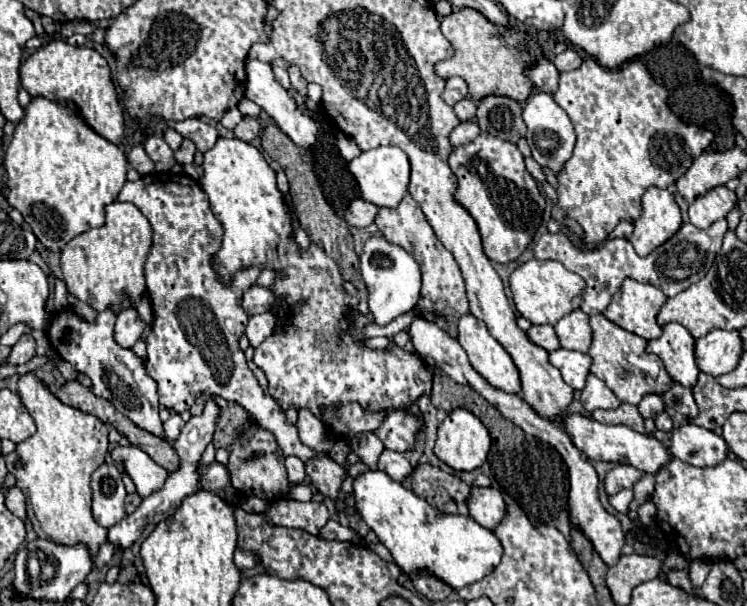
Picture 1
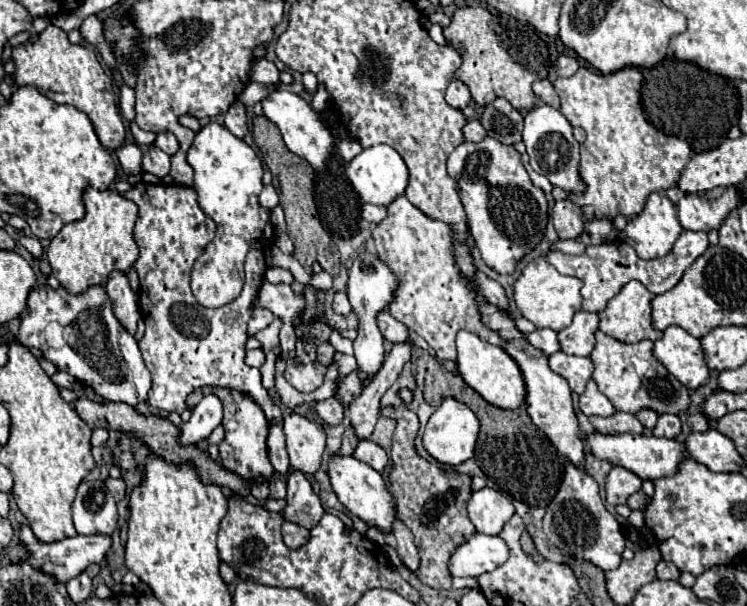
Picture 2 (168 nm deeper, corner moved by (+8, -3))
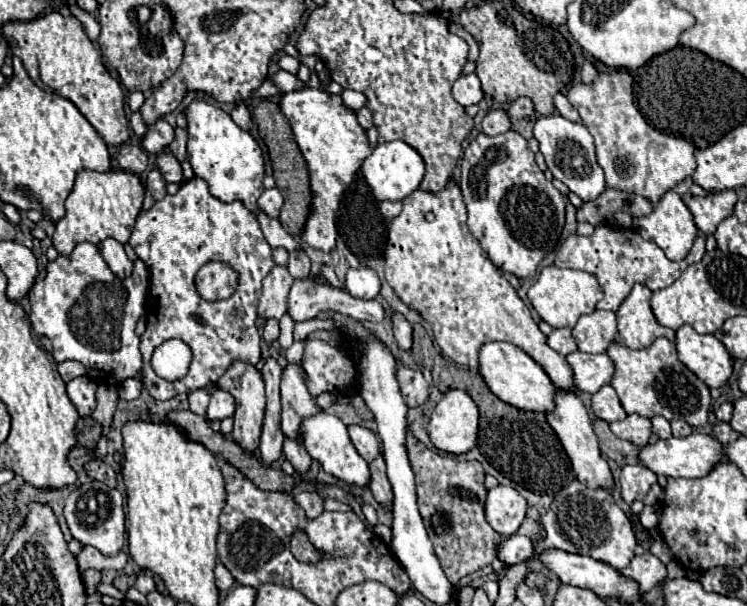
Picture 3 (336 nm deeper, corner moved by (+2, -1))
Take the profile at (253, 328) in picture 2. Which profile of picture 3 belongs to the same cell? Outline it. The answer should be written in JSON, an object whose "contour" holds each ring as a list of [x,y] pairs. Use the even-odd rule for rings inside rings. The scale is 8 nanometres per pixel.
{"contour":[[[275,265],[263,279],[263,295],[259,299],[259,315],[263,319],[281,319],[287,311],[287,297],[293,285],[293,277],[287,267]]]}

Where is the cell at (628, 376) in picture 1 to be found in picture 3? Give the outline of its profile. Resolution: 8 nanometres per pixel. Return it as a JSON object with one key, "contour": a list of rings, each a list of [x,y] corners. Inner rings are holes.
{"contour":[[[659,337],[651,347],[639,351],[613,343],[607,355],[615,363],[615,377],[611,381],[611,387],[617,391],[619,401],[629,415],[631,413],[643,417],[661,415],[667,421],[679,417],[693,427],[707,425],[709,405],[711,405],[709,387],[679,361],[677,349],[669,339]]]}

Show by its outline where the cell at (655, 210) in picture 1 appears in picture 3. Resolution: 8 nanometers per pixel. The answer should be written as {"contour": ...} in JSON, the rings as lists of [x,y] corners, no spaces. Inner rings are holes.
{"contour":[[[667,191],[659,203],[655,205],[653,213],[645,215],[645,217],[639,217],[633,221],[633,227],[637,229],[637,233],[643,237],[643,239],[651,239],[655,241],[663,251],[665,255],[671,259],[671,261],[681,261],[687,257],[689,249],[693,247],[693,241],[695,237],[699,235],[699,229],[693,221],[693,215],[689,211],[689,207],[683,203],[683,199],[675,193],[675,191]]]}

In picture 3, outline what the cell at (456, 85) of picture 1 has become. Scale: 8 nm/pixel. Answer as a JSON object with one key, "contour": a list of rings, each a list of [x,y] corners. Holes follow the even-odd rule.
{"contour":[[[475,73],[465,75],[465,77],[459,77],[455,81],[455,85],[453,85],[453,95],[455,95],[455,101],[461,103],[463,107],[479,103],[483,99],[479,77]]]}

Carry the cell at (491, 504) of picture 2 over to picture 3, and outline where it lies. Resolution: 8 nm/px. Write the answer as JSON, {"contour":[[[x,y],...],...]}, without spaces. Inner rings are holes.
{"contour":[[[497,485],[489,491],[485,501],[487,523],[501,535],[517,533],[527,513],[527,501],[513,487]]]}

